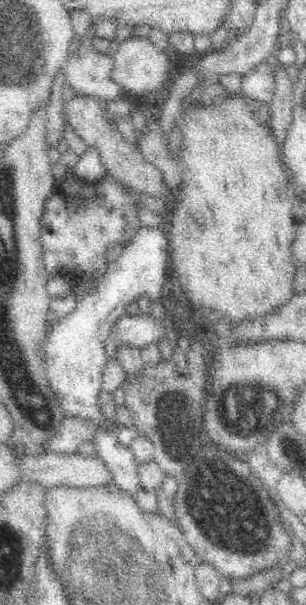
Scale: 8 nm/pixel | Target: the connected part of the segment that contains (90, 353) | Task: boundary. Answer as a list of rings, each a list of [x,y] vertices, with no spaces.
[[[161,227],[137,229],[117,260],[106,267],[93,290],[88,295],[77,298],[76,307],[71,313],[56,323],[47,322],[43,338],[37,345],[48,389],[58,407],[65,417],[78,417],[95,427],[92,442],[97,454],[114,474],[116,485],[132,493],[134,497],[140,486],[136,459],[129,447],[119,443],[117,432],[108,426],[108,419],[100,404],[104,373],[111,359],[106,352],[106,341],[112,327],[124,315],[126,306],[131,301],[145,293],[150,295],[151,301],[160,302],[160,289],[164,283],[169,252],[166,230]]]

